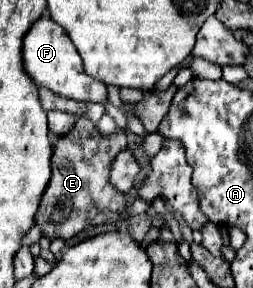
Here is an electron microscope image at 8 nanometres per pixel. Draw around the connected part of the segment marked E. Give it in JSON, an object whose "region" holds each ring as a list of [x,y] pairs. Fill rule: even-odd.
{"region":[[[78,117],[72,131],[60,137],[58,153],[52,155],[52,179],[36,213],[36,225],[44,237],[70,239],[88,225],[118,221],[118,211],[126,207],[126,199],[110,185],[110,165],[122,149],[126,149],[126,133],[122,129],[112,135],[100,135],[86,117]]]}

